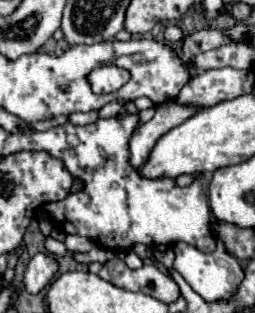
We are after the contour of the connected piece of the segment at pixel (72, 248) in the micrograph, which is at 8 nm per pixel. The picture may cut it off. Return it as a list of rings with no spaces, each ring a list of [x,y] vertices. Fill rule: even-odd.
[[[66,236],[64,244],[68,252],[88,252],[94,246],[90,240],[84,240],[82,236]]]

